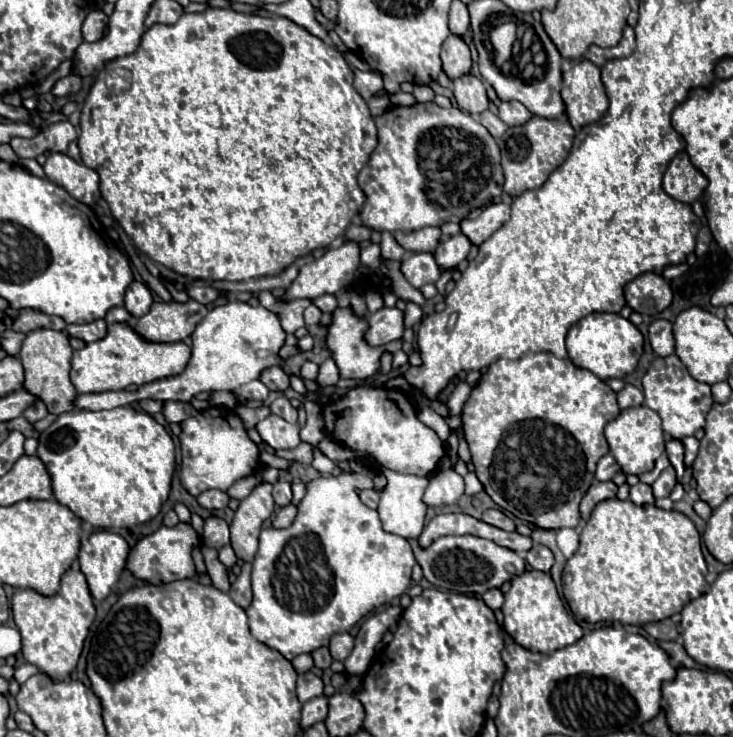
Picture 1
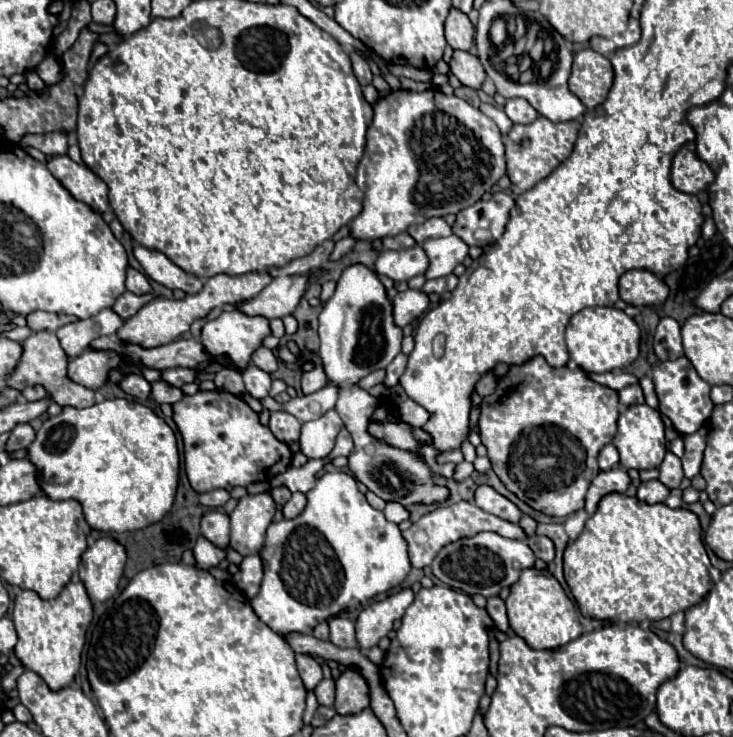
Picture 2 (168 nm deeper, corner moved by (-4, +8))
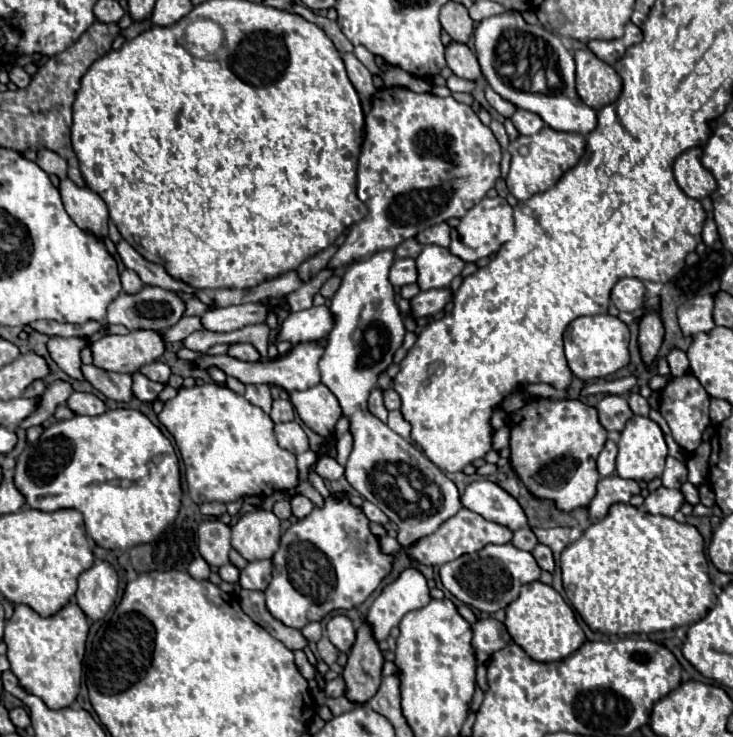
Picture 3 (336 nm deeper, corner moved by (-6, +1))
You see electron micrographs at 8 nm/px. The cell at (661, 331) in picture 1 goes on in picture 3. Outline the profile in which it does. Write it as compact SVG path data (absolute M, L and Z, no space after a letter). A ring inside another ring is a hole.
M680 349L670 351L670 355L668 355L668 365L670 365L670 373L672 373L674 377L686 375L686 373L688 373L688 357L686 357L686 353L680 351Z

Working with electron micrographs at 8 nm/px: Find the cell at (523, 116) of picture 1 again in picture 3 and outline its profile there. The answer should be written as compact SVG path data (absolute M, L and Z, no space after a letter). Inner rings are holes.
M516 109L516 113L510 119L520 135L534 135L544 127L544 121L536 113L526 109Z

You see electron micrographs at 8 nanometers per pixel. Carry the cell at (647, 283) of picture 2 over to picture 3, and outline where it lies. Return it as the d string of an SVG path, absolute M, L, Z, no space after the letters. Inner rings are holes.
M620 279L610 293L610 301L616 305L618 311L638 311L644 303L646 297L646 287L642 285L640 279Z

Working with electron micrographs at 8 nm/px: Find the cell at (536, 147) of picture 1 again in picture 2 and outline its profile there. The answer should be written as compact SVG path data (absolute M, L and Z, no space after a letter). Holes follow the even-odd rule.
M538 116L532 124L514 124L512 130L504 136L508 178L512 182L512 192L522 194L530 190L534 184L544 180L562 160L566 160L574 148L578 130L580 130L578 120L552 122L544 116Z

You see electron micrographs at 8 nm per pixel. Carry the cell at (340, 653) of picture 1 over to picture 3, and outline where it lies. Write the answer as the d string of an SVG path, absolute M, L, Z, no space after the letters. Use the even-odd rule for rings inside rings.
M334 615L328 623L326 623L326 635L332 641L332 645L342 651L348 653L350 647L354 645L356 639L356 629L352 625L352 621L346 615Z

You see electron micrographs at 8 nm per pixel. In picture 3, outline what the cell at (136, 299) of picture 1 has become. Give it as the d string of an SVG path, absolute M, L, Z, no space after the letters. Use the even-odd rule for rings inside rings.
M124 269L124 271L122 271L120 281L122 281L122 289L124 289L126 293L140 291L140 289L142 289L142 285L144 285L144 283L140 281L140 277L138 277L134 271L130 271L130 269Z

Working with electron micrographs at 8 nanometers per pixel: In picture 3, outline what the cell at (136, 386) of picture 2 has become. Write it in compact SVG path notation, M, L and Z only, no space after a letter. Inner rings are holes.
M82 365L84 379L92 383L94 389L102 391L106 397L114 401L128 401L130 395L130 375L124 373L112 373L112 371L102 371L96 365Z

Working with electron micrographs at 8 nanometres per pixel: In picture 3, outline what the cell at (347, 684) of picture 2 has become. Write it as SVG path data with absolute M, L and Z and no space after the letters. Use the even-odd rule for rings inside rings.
M362 619L342 673L346 679L346 697L356 703L366 703L380 687L382 667L384 655L374 639L370 623Z

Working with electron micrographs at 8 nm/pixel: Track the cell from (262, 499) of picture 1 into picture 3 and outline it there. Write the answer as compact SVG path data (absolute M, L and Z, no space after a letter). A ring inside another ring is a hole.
M252 511L232 527L232 547L246 559L270 559L278 551L280 519L272 511Z

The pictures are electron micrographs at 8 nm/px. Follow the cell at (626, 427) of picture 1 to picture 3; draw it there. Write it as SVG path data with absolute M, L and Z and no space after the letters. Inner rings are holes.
M632 417L626 423L626 429L620 433L618 439L618 457L616 457L616 473L622 479L632 481L652 481L662 475L662 463L668 455L668 447L662 435L662 429L650 417Z

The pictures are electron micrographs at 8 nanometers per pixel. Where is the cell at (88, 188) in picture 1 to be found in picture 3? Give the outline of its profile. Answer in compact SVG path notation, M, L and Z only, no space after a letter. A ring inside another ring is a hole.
M64 179L60 181L60 195L66 213L80 229L92 233L98 241L108 237L108 209L98 193L88 187L76 187L70 179Z

